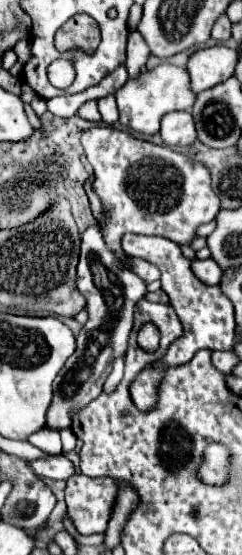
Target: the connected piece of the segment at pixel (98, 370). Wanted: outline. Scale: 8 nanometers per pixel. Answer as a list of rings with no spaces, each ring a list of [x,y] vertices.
[[[98,226],[88,228],[82,234],[76,284],[80,294],[86,298],[88,322],[76,336],[76,352],[68,358],[68,362],[54,380],[54,400],[46,414],[46,426],[56,430],[70,428],[72,416],[102,394],[102,384],[112,372],[114,360],[124,356],[128,350],[128,336],[134,326],[134,308],[138,300],[142,300],[148,292],[144,280],[140,280],[134,272],[126,270],[106,248]]]

